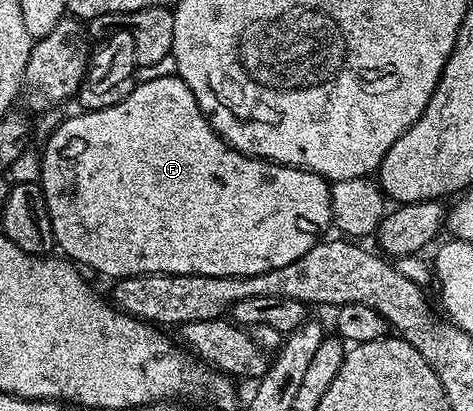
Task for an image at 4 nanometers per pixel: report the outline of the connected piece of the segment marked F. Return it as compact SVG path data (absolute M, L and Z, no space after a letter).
M178 75L171 76L172 77L152 77L149 81L141 80L132 88L130 95L126 95L126 99L122 99L122 103L114 103L114 107L106 107L105 109L89 109L87 111L77 112L77 117L66 118L65 121L49 135L48 142L44 145L44 154L40 157L40 177L38 176L38 184L40 190L44 193L46 207L50 211L50 223L54 227L54 239L56 240L59 252L63 254L67 260L75 263L77 266L83 267L85 270L93 269L94 272L101 273L104 277L112 277L111 279L146 275L147 273L210 275L211 277L221 277L222 275L258 275L266 271L274 271L274 267L286 267L286 263L294 263L294 259L302 259L302 255L306 255L306 251L310 251L310 247L316 245L318 238L323 234L320 232L322 232L324 228L329 228L329 226L332 225L332 191L329 182L318 176L318 174L311 173L305 169L295 169L293 165L280 165L276 161L263 161L260 157L247 157L244 153L239 153L234 147L230 147L212 130L212 124L204 118L204 112L198 107L194 95L190 91L190 87L186 87L186 83Z

